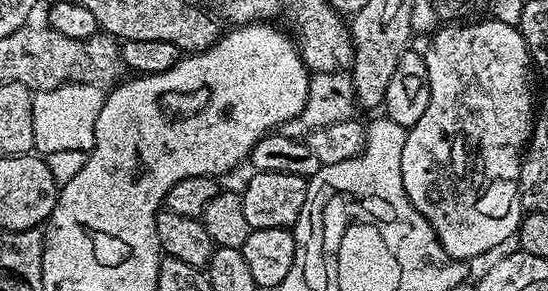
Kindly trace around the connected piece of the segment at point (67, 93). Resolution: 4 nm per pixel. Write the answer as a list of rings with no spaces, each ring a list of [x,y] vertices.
[[[67,82],[52,90],[40,90],[32,97],[33,147],[40,155],[68,150],[86,150],[95,147],[95,125],[103,107],[105,94],[88,82]]]

